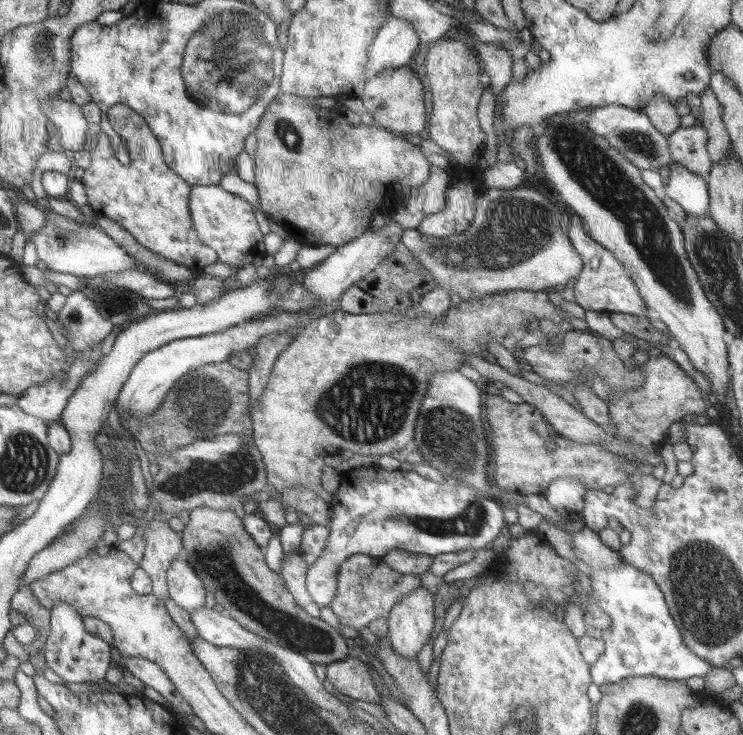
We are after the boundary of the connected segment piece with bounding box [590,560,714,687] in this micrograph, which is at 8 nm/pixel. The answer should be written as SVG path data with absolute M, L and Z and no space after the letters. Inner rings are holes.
M622 560L620 566L592 568L591 573L592 598L612 620L610 627L602 630L599 639L604 642L604 653L592 664L592 679L596 685L616 684L640 676L685 682L692 677L704 677L714 670L684 642L679 625L672 618L667 600L664 600L666 595L646 571Z

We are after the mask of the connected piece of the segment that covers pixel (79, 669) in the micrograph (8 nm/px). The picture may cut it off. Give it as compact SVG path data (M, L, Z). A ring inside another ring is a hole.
M64 600L56 602L56 606L50 608L50 614L51 634L48 635L47 646L44 650L45 666L60 676L64 684L96 683L104 680L104 676L107 676L106 672L111 668L112 648L110 644L84 630L82 615L71 603L64 602Z

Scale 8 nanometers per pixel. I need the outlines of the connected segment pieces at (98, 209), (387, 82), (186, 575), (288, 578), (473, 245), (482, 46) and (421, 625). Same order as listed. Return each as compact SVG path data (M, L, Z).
M124 104L111 106L106 116L120 138L128 140L131 164L125 166L115 158L111 138L105 132L93 136L87 146L92 160L81 180L87 204L97 215L120 224L143 247L176 264L204 269L216 262L216 251L206 246L195 230L190 207L193 186L168 167L163 146L148 123Z
M409 65L394 70L382 70L378 76L366 80L359 91L368 114L369 123L391 131L395 135L420 134L426 128L426 106L424 106L424 88L416 76L416 69Z
M183 556L176 558L168 568L167 583L169 597L186 612L206 604L204 580Z
M284 553L280 563L280 574L286 583L288 591L300 607L314 618L320 618L320 606L312 600L310 592L306 592L306 572L308 564L304 561L302 553Z
M518 187L512 190L500 190L500 189L491 189L488 190L486 194L480 197L476 203L477 211L475 214L474 222L470 229L466 230L462 234L454 234L451 237L447 238L436 238L428 235L421 234L416 229L405 230L402 234L401 242L406 246L406 250L410 250L414 254L414 258L428 270L434 276L436 280L437 288L445 289L450 295L458 294L463 302L478 301L483 297L493 296L497 293L509 292L514 290L526 290L531 292L544 291L550 286L556 286L558 284L566 284L568 280L576 278L580 275L580 270L582 270L582 258L580 254L574 250L574 246L570 243L568 236L566 235L566 230L564 230L564 212L550 200L546 198L544 194L540 194L535 189L531 187L521 188Z
M478 39L472 48L476 49L476 54L487 67L492 78L493 94L499 96L502 89L512 80L512 52L506 47L496 47L496 44L484 43Z
M422 584L393 608L388 616L388 638L392 647L405 659L416 658L426 641L437 632L434 598Z

